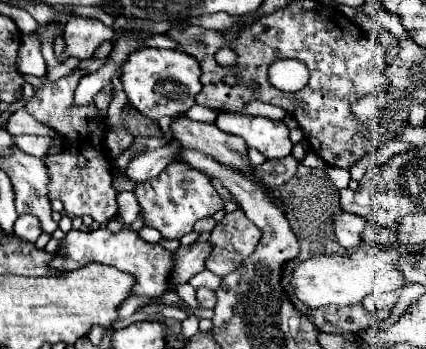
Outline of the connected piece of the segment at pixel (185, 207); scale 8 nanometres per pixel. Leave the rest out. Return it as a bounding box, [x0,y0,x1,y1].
[136,162,222,240]

